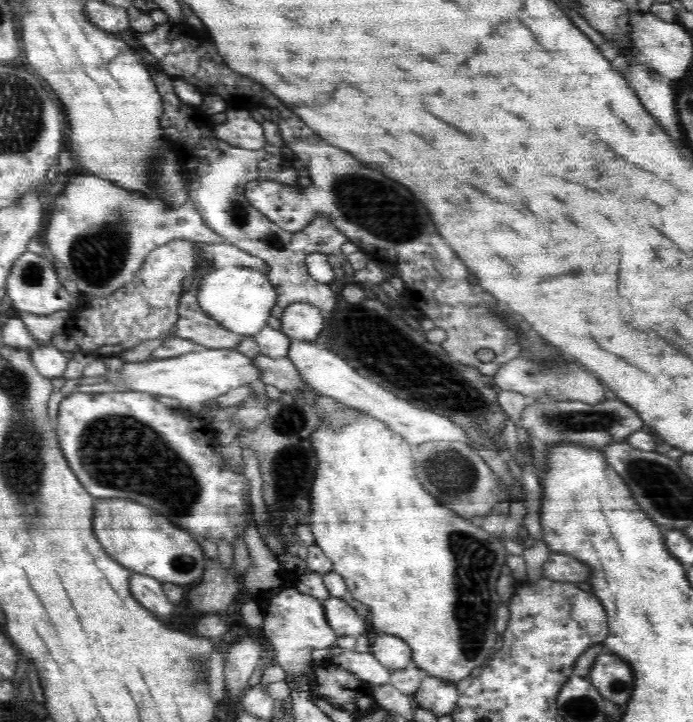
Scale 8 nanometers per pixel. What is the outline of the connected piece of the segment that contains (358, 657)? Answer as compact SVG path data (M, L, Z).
M354 648L344 649L342 654L336 656L336 662L373 685L385 685L390 682L390 670L382 666L370 651L360 653Z

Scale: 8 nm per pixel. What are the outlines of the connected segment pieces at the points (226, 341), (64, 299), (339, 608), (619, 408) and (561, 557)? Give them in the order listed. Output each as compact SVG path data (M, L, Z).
M190 292L182 294L177 313L175 336L191 340L200 347L232 349L232 346L248 338L248 335L226 329L224 325L220 325L218 321L206 314L198 305L197 296Z
M26 252L14 262L6 277L6 295L18 310L38 315L48 315L58 310L69 310L76 305L77 297L66 288L62 288L58 280L58 272L54 264L48 258L42 258L40 254Z
M331 597L322 601L326 622L335 636L358 637L366 632L366 619L346 603L346 600Z
M608 398L598 404L587 404L586 402L557 401L534 402L524 408L520 424L535 439L540 438L542 444L556 444L556 442L571 442L577 446L589 446L590 449L604 449L611 442L622 442L627 436L642 428L642 420L634 410L630 410L626 404L618 400Z
M558 551L552 552L552 557L544 566L544 570L550 573L554 581L588 582L590 580L590 567L582 564L570 554Z

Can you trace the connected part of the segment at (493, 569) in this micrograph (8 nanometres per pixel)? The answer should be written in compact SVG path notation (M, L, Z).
M362 411L356 422L336 430L321 422L310 438L320 460L312 484L310 526L315 542L332 560L333 571L344 579L352 598L369 608L374 630L402 638L412 648L415 666L442 681L457 684L464 680L498 648L490 618L498 608L496 582L508 550L498 536L473 526L471 520L444 508L426 492L414 474L413 446L385 422Z

